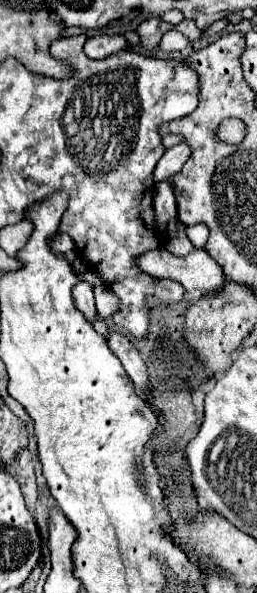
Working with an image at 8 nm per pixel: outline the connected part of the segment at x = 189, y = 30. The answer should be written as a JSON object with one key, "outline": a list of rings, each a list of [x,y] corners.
{"outline":[[[183,20],[181,24],[177,24],[177,26],[175,26],[175,30],[179,30],[183,36],[187,36],[191,42],[199,40],[199,36],[201,36],[201,32],[199,32],[199,28],[197,28],[195,20]]]}

